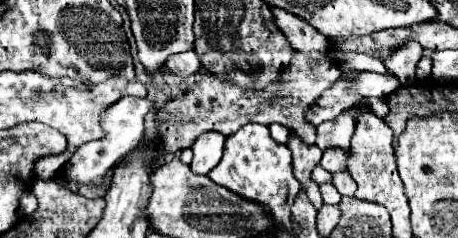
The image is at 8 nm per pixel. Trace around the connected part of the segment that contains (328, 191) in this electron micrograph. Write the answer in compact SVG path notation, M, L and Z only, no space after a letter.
M332 183L320 185L320 193L324 198L324 204L332 204L332 206L336 206L340 202L340 198L342 198Z

